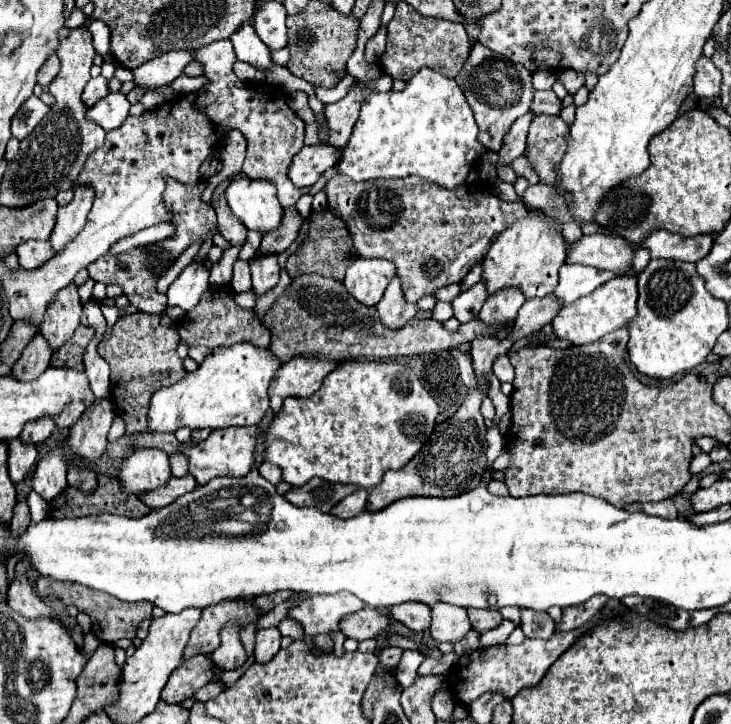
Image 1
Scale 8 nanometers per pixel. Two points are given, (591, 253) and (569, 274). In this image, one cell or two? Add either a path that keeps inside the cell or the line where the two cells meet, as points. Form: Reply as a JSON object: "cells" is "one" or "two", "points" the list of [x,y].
{"cells":"two","points":[[565,264],[582,264],[597,267],[598,269],[610,270],[612,273],[620,275]]}

